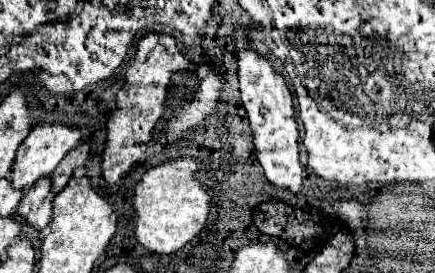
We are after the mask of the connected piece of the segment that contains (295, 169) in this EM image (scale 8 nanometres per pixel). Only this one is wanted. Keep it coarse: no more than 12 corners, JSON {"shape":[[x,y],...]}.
{"shape":[[236,29],[238,79],[266,179],[302,191],[292,95]]}

